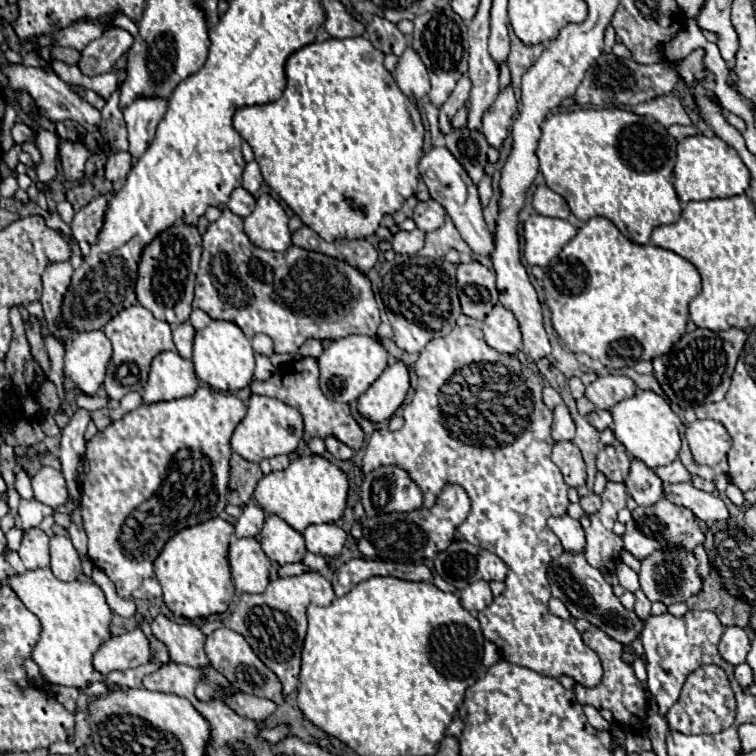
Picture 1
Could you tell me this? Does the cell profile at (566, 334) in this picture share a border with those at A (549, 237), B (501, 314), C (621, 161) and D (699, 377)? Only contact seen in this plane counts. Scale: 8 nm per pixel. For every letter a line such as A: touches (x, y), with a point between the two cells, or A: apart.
A: touches (563, 247)
B: apart
C: touches (617, 229)
D: touches (671, 348)

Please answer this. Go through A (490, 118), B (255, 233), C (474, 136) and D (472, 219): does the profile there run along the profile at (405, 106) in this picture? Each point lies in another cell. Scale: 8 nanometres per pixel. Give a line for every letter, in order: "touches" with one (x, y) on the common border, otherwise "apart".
A: apart
B: touches (273, 194)
C: apart
D: touches (419, 170)

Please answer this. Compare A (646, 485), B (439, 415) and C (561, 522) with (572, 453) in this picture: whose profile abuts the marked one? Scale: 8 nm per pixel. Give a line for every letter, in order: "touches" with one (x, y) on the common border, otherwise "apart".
A: apart
B: touches (557, 466)
C: apart

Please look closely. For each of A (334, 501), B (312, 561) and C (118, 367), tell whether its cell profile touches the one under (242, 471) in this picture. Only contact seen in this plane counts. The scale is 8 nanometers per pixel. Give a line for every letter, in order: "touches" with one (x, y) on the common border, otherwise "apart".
A: touches (255, 487)
B: apart
C: apart

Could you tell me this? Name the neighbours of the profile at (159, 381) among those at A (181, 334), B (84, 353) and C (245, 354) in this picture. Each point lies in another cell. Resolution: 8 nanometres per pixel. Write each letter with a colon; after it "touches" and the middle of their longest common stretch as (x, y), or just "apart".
A: touches (181, 355)
B: apart
C: touches (195, 371)

